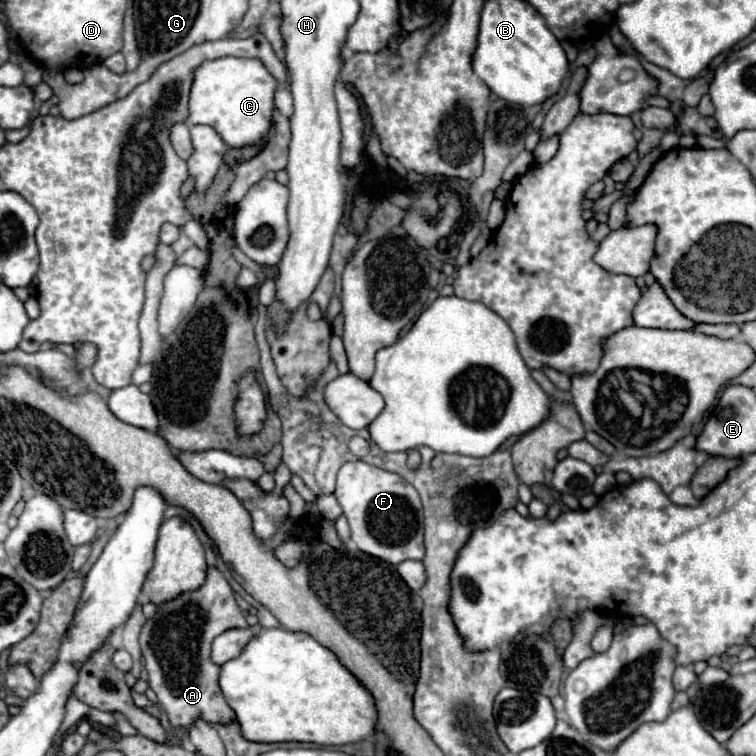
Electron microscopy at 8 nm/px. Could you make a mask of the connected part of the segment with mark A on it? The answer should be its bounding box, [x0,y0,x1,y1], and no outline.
[141,568,245,728]

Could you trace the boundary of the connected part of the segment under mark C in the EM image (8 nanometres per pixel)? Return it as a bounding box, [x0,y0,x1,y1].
[189,56,279,148]

